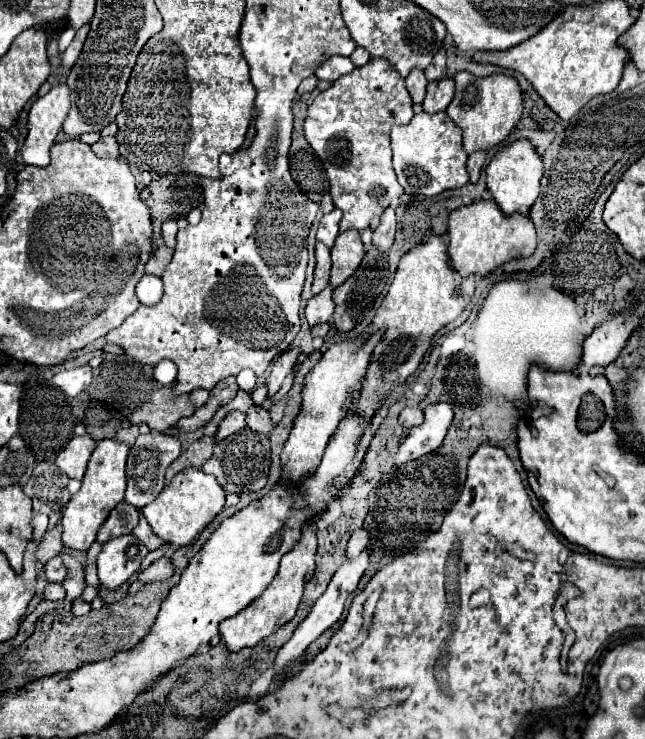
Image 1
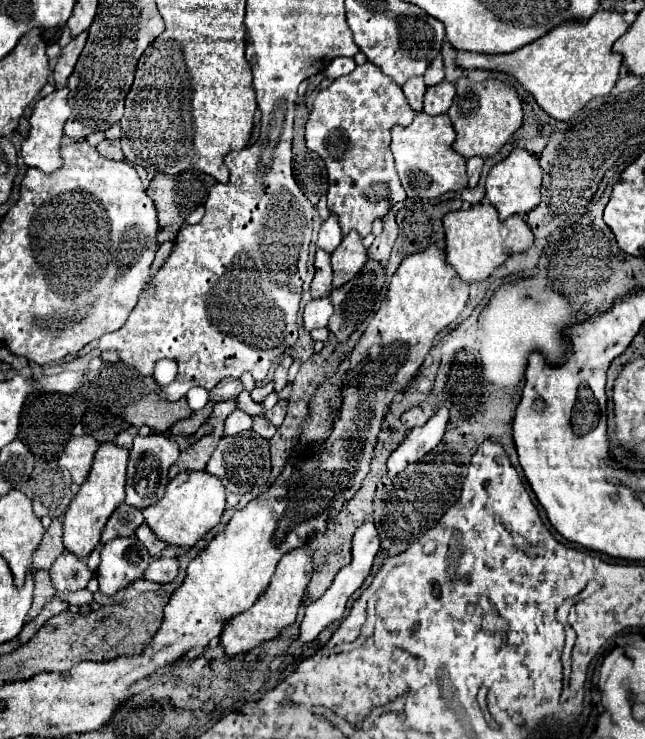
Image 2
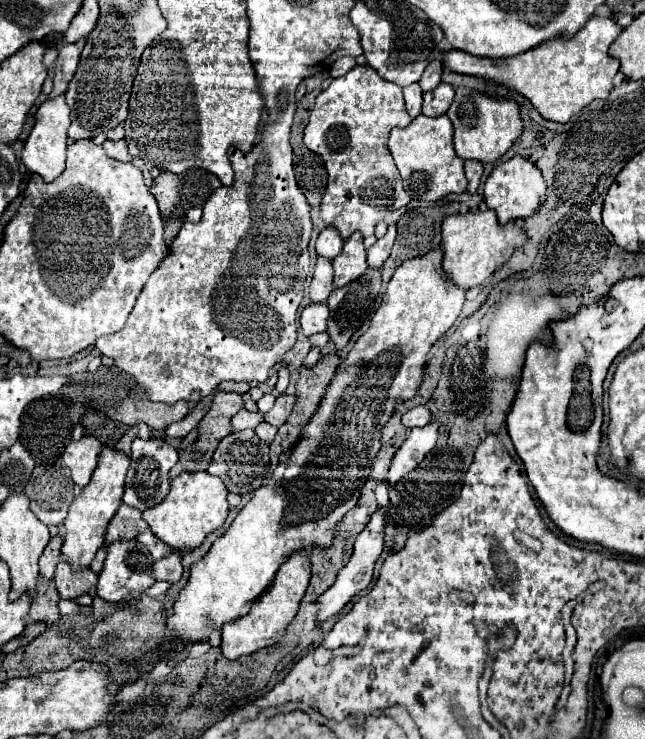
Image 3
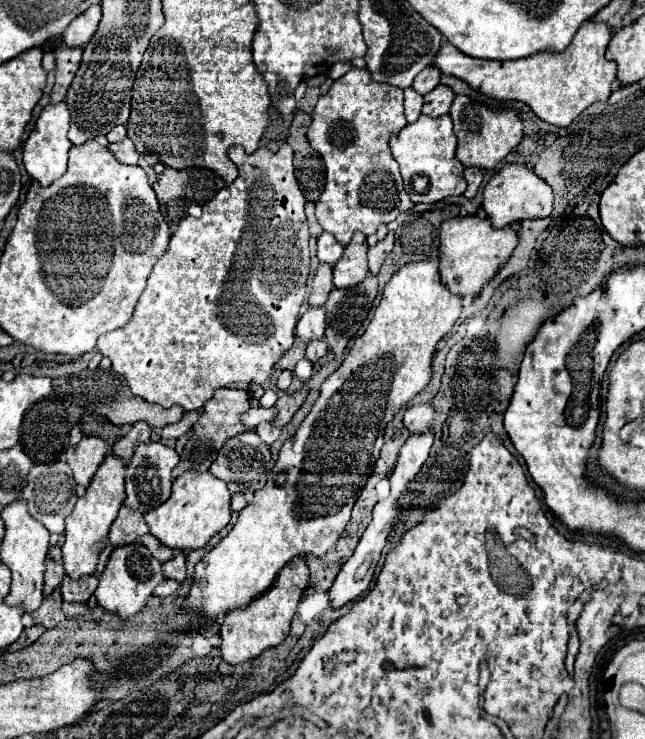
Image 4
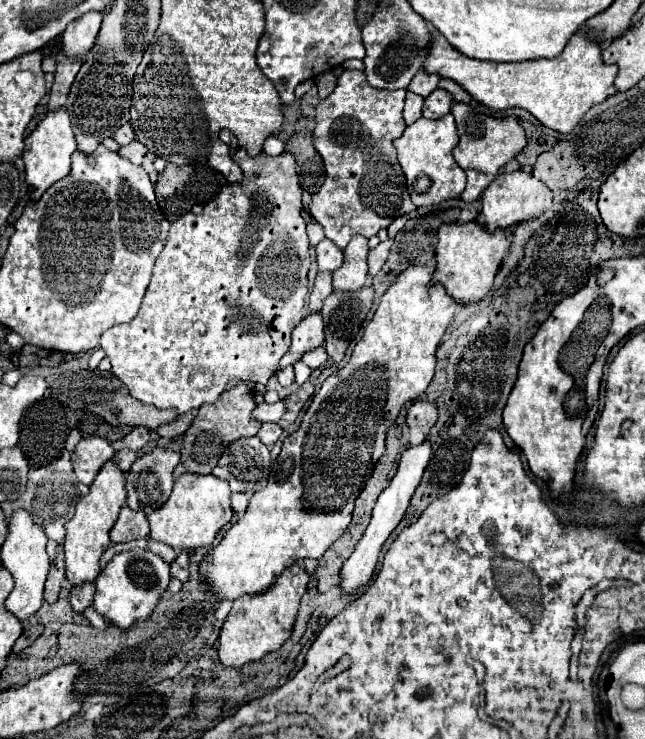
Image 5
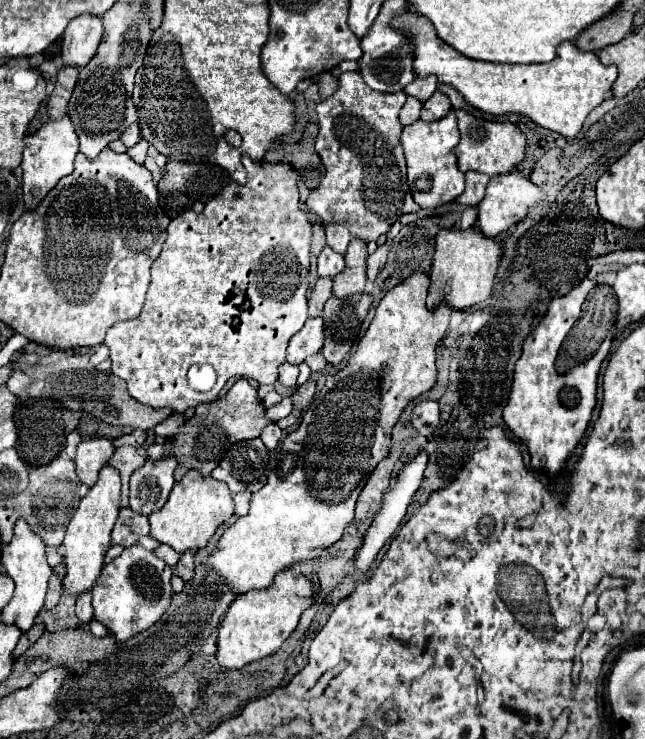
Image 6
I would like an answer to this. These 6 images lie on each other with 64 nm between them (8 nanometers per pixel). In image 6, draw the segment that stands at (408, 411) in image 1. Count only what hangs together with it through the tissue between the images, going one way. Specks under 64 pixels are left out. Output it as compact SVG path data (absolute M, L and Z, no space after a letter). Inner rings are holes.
M422 400L420 404L416 404L414 414L412 414L412 424L414 428L422 434L422 436L432 436L432 432L436 430L440 422L440 408L438 402L432 400Z

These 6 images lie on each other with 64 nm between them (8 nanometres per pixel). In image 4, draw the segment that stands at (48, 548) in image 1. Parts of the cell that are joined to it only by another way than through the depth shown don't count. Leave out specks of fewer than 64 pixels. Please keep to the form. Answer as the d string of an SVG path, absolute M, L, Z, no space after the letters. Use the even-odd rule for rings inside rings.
M56 544L50 548L46 558L46 576L44 576L44 596L50 596L64 580L64 566L62 566L62 552Z

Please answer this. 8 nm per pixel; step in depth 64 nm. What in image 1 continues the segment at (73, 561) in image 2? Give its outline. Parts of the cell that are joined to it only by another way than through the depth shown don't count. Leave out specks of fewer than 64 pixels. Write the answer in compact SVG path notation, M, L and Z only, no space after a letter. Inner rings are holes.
M60 556L52 558L52 560L44 566L44 572L46 572L46 576L48 576L48 582L58 582L58 584L62 584L62 582L66 580L66 576L68 576L68 568L62 564L62 558L60 558Z

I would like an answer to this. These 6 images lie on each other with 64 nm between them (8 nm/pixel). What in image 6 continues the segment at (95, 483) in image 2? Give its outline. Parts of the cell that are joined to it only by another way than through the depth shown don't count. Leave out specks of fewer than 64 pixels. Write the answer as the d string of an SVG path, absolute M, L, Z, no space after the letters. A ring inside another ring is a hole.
M104 466L100 470L98 482L88 490L88 494L80 500L80 506L70 520L64 536L64 566L66 566L66 576L62 580L62 590L66 594L78 596L82 592L90 592L100 576L100 570L104 566L104 556L108 548L112 546L110 542L110 532L112 526L118 518L120 512L120 474L112 466Z

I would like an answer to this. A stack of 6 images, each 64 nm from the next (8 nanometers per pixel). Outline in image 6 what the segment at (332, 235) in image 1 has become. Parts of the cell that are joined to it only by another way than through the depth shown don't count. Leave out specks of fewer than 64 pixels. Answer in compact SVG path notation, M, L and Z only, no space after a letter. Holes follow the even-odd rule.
M324 248L318 256L318 276L328 276L334 278L336 274L340 274L346 268L344 264L344 256L338 256L332 248Z

